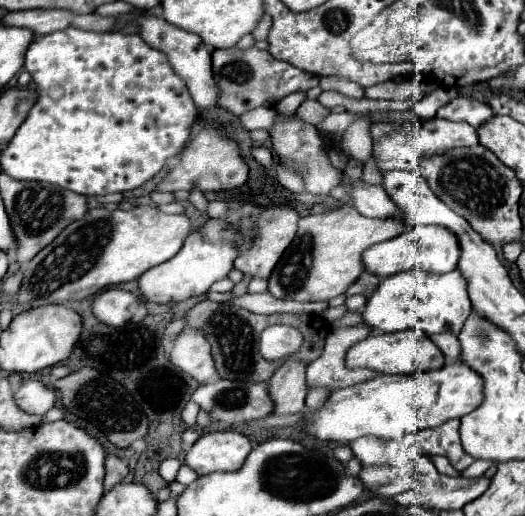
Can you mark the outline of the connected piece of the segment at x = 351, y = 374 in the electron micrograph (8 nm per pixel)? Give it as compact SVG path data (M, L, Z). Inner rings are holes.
M368 326L356 328L334 328L328 338L322 354L308 364L306 368L306 384L308 388L326 388L328 392L354 386L358 382L366 382L378 372L374 370L350 370L344 366L344 356L350 344L356 344L370 336Z

